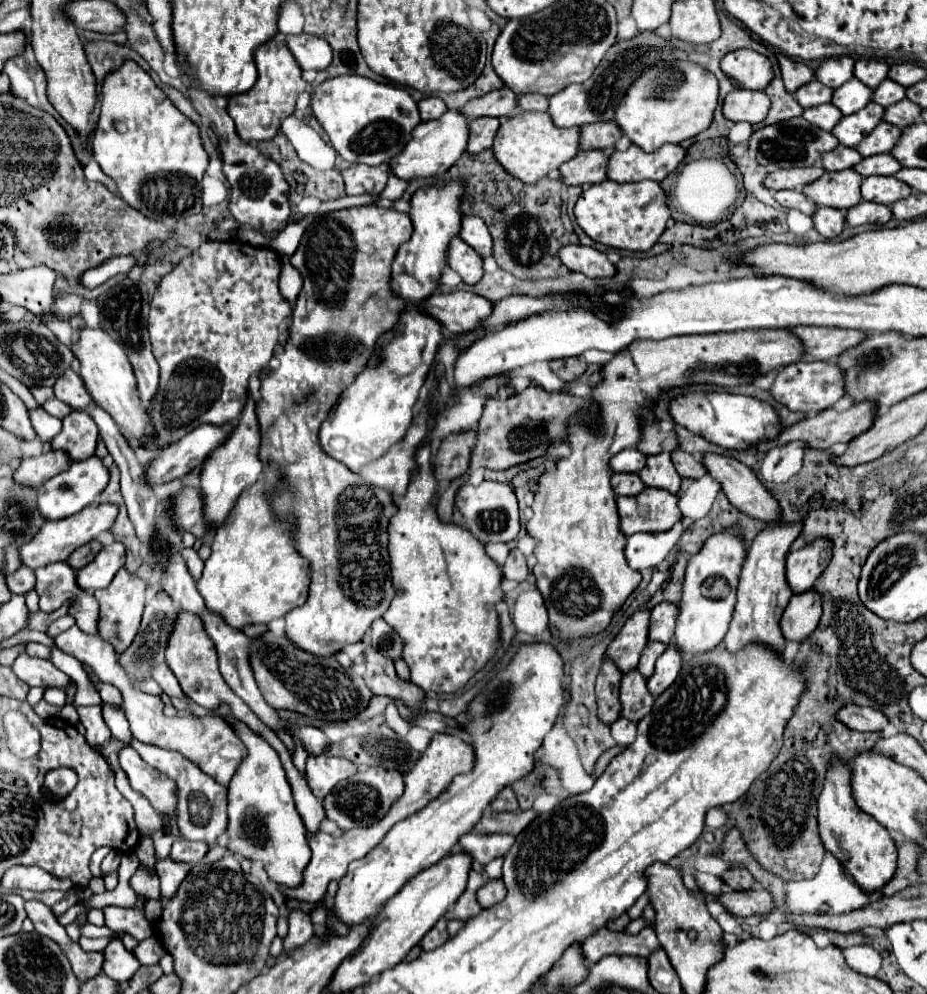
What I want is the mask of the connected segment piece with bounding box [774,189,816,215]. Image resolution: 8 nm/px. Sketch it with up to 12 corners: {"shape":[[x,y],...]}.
{"shape":[[800,189],[776,191],[774,199],[786,209],[798,209],[806,215],[816,205]]}

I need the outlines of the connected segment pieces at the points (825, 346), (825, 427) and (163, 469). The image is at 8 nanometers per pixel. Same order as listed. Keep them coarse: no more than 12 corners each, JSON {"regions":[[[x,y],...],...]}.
{"regions":[[[800,325],[792,329],[804,351],[836,361],[868,333]],[[874,401],[832,407],[760,443],[768,451],[794,439],[814,449],[850,443],[876,419]],[[198,425],[164,447],[146,479],[168,483],[202,465],[230,437]]]}

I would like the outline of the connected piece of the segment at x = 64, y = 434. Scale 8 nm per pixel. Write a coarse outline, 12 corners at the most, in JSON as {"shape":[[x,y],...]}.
{"shape":[[72,411],[52,439],[52,449],[72,461],[92,457],[98,429],[84,411]]}

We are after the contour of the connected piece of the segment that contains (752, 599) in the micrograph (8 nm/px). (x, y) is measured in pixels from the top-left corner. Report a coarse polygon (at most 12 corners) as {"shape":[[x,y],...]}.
{"shape":[[798,523],[752,541],[726,633],[736,653],[758,641],[784,651],[780,617],[792,597],[786,555]]}

